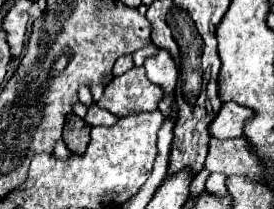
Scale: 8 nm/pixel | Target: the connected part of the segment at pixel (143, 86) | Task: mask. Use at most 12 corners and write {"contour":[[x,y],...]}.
{"contour":[[133,67],[105,85],[97,105],[117,117],[155,111],[161,87]]}

